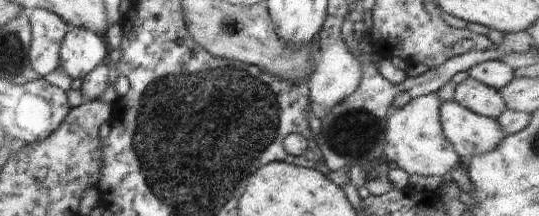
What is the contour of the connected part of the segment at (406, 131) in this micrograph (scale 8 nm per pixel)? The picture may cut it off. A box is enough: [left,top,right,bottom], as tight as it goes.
[380,93,461,178]

